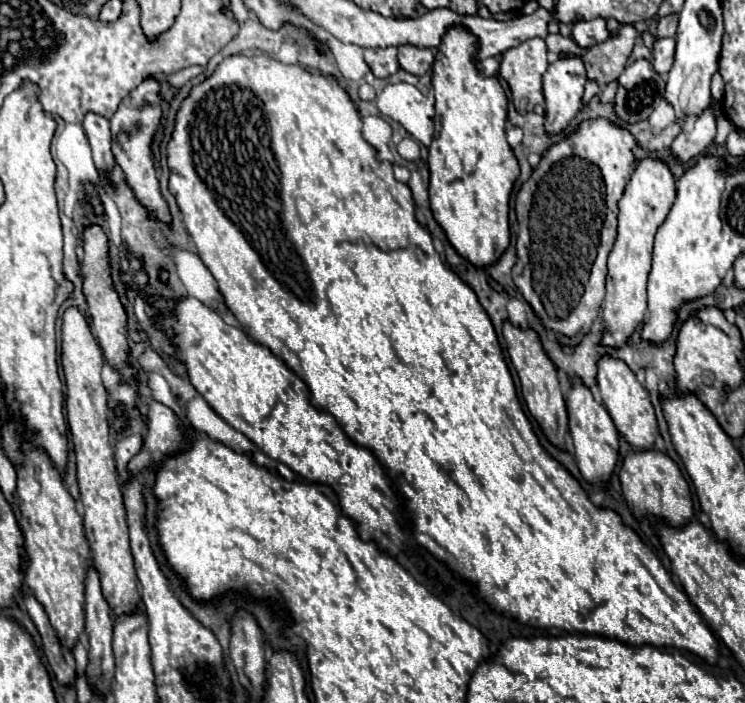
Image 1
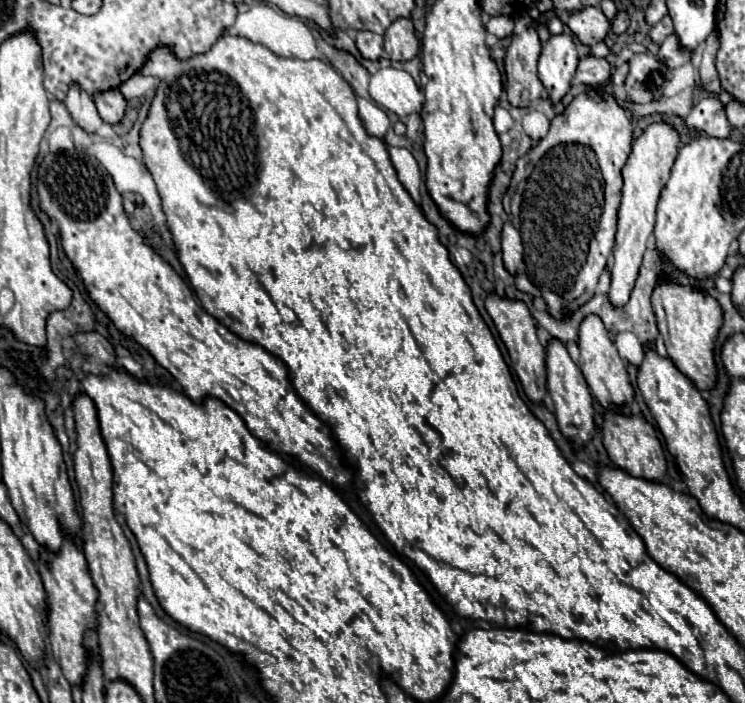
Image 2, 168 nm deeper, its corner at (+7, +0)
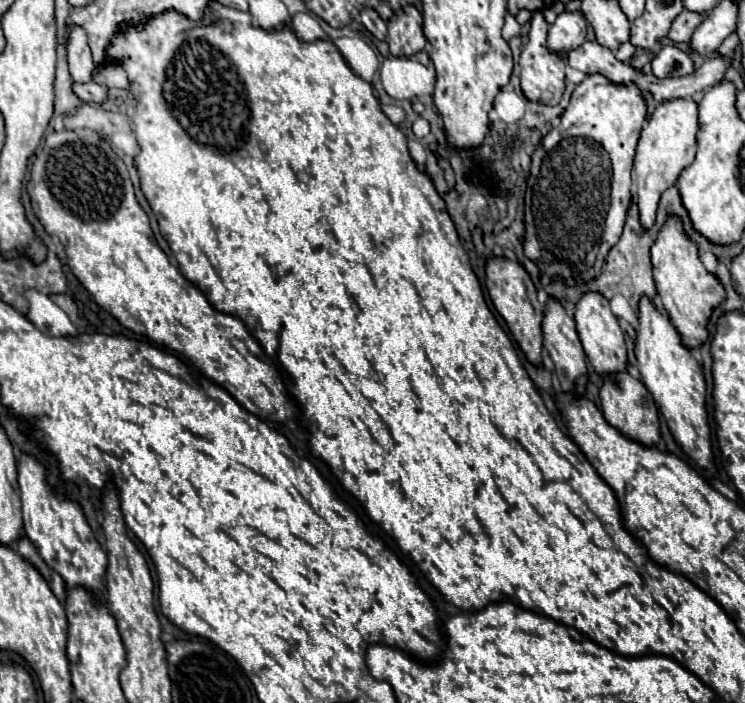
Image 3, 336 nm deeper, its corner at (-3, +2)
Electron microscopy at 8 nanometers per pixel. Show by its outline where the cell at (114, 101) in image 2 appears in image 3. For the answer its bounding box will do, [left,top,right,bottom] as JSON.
[72,81,108,103]

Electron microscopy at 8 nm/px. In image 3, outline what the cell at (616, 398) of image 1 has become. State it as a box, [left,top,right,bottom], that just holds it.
[574,291,626,373]

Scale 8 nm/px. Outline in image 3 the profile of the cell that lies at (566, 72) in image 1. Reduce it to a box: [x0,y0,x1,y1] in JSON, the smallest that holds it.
[548,11,586,55]

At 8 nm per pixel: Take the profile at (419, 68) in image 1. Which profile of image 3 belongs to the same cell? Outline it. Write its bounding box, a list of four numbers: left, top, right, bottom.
[388,5,426,57]

